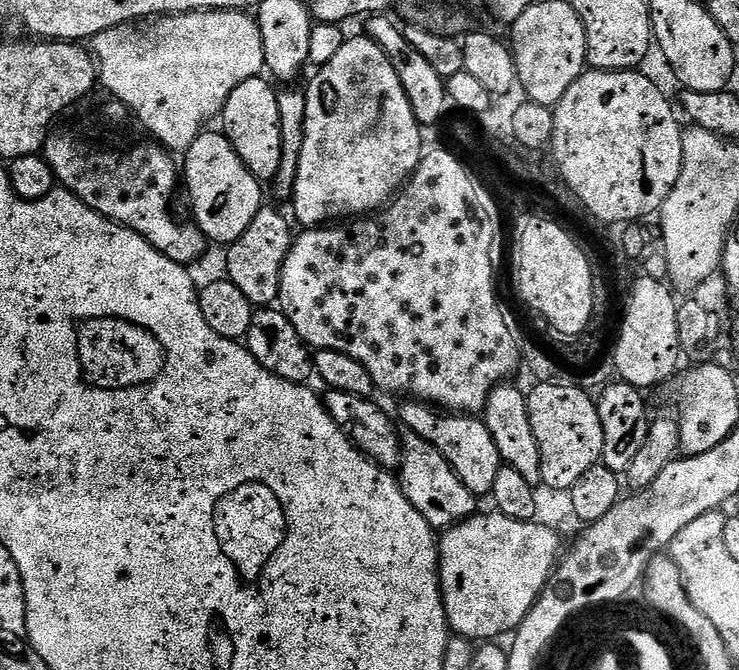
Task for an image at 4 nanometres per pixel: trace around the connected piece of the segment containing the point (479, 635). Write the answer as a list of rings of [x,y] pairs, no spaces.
[[[495,510],[489,512],[489,516],[477,514],[460,524],[453,524],[438,540],[440,549],[440,593],[444,599],[444,609],[448,615],[448,627],[455,635],[467,636],[473,642],[492,642],[500,638],[496,636],[502,635],[503,632],[507,632],[507,634],[514,633],[522,620],[526,618],[527,612],[534,606],[537,596],[548,582],[548,577],[552,575],[553,568],[562,555],[562,544],[560,548],[560,540],[556,537],[554,527],[540,525],[535,520],[515,520],[509,516],[503,516],[502,513]]]

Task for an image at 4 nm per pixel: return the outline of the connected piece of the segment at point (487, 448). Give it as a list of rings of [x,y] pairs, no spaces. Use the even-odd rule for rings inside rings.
[[[408,402],[400,412],[399,419],[404,419],[403,427],[409,432],[426,434],[426,438],[450,462],[450,466],[462,478],[466,490],[470,490],[477,498],[487,497],[494,490],[494,478],[498,478],[498,470],[502,461],[498,454],[498,446],[494,446],[494,438],[490,438],[490,430],[483,419],[472,414],[445,414],[433,405],[423,402]]]

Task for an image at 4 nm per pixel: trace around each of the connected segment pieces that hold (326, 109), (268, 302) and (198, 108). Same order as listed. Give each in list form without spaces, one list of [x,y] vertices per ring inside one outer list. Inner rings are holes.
[[[367,35],[345,39],[338,54],[320,66],[316,73],[304,92],[306,130],[298,178],[290,201],[294,220],[296,215],[295,223],[304,228],[328,226],[345,218],[364,218],[383,209],[407,184],[426,151],[426,143],[420,137],[422,125],[414,118],[414,110],[410,110],[406,90],[402,90],[394,66]]]
[[[262,206],[258,214],[254,214],[254,222],[246,226],[246,234],[238,238],[233,244],[227,245],[228,272],[227,279],[232,281],[253,306],[272,306],[279,301],[280,283],[282,282],[282,266],[292,249],[294,239],[293,225],[289,217],[276,208]],[[288,220],[289,224],[288,225]]]
[[[216,9],[161,17],[144,30],[132,24],[112,28],[98,42],[99,81],[109,83],[112,98],[127,111],[133,111],[161,147],[174,154],[183,154],[209,125],[206,123],[223,113],[224,104],[234,89],[265,71],[260,26],[255,17],[249,16],[242,10]]]

